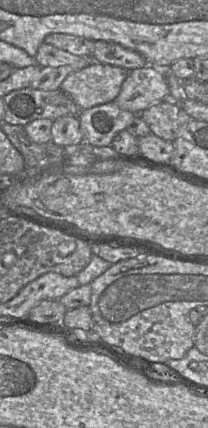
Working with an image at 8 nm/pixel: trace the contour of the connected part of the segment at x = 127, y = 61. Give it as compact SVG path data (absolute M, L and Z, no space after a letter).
M94 41L91 58L99 63L122 67L129 72L148 65L140 53L107 41Z

